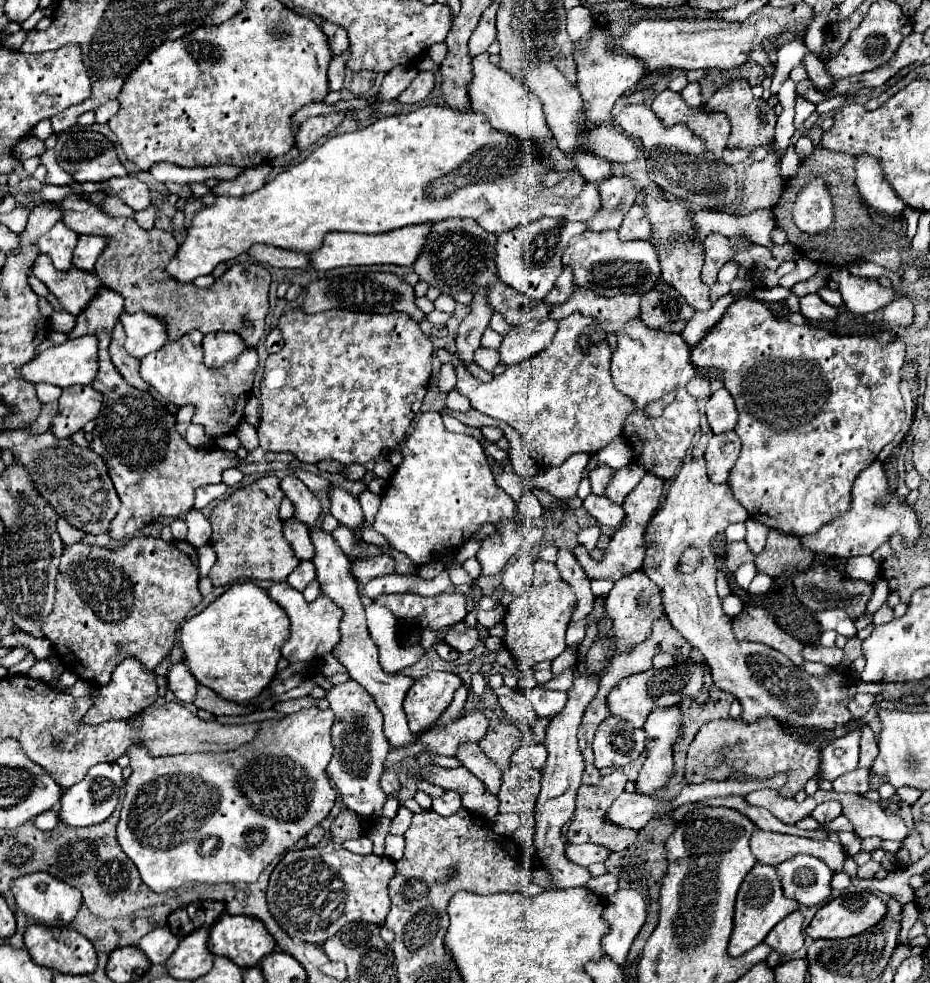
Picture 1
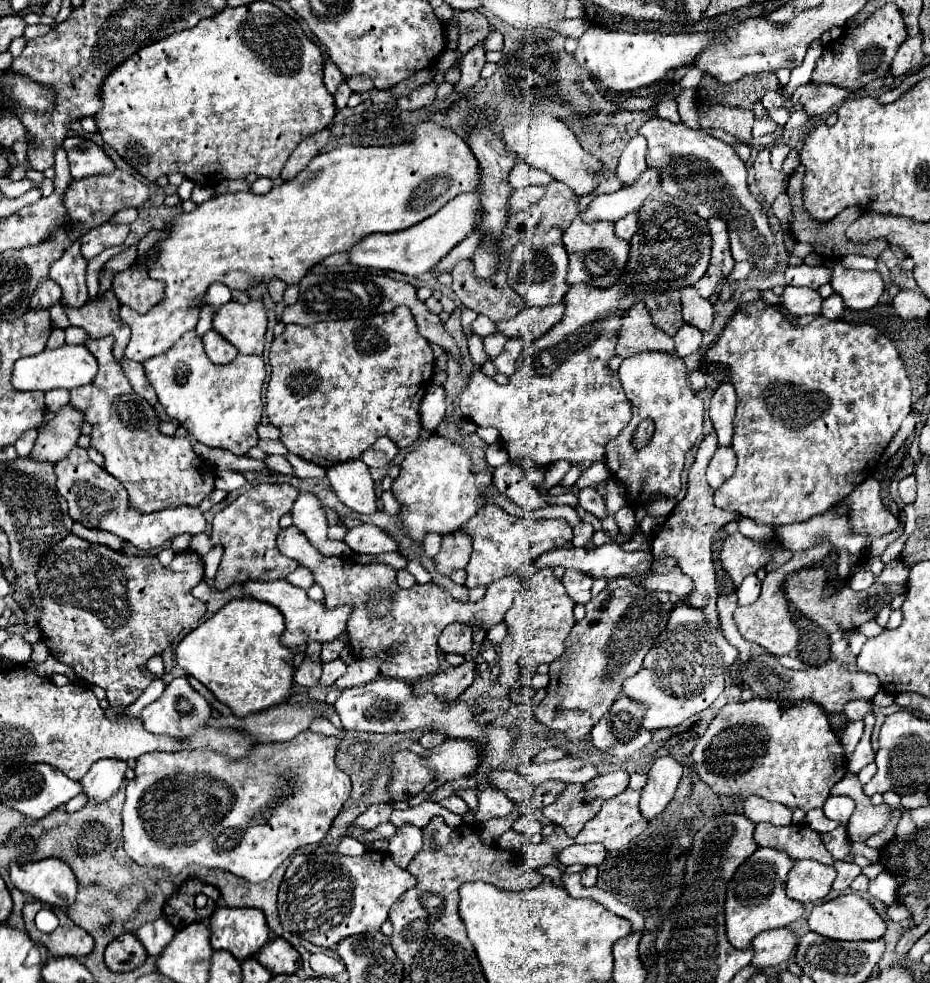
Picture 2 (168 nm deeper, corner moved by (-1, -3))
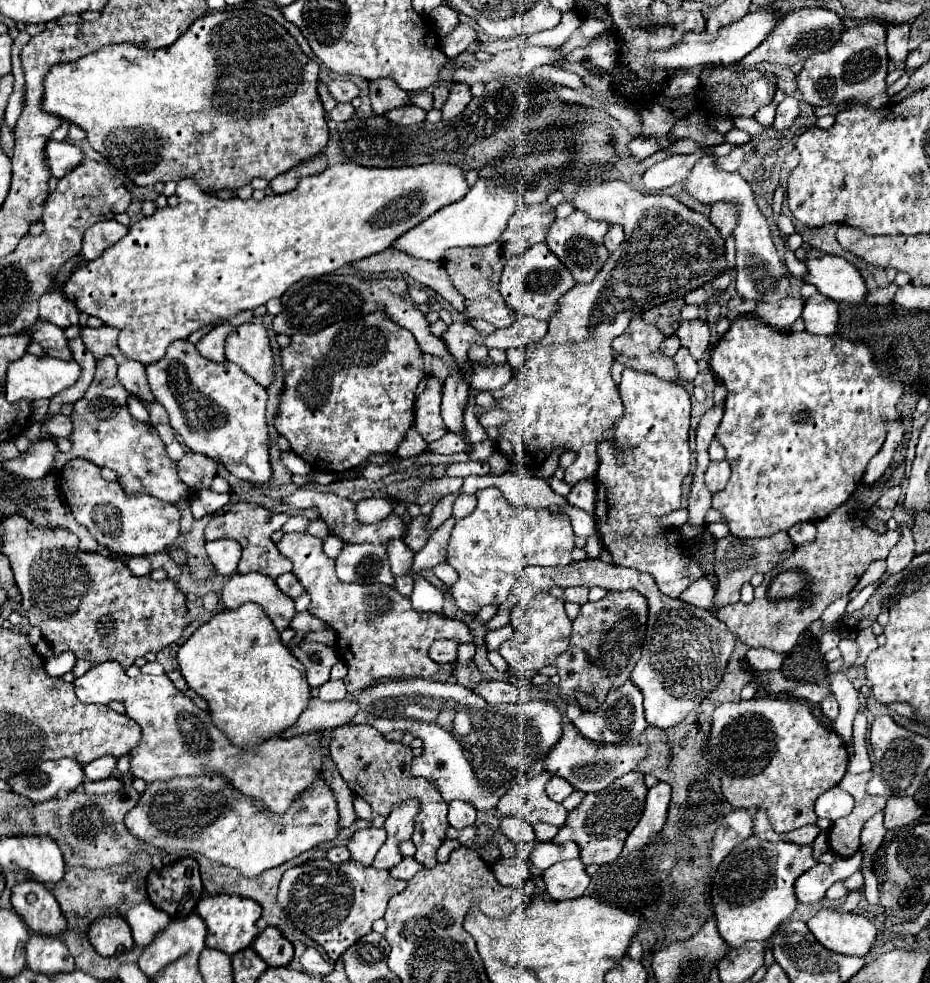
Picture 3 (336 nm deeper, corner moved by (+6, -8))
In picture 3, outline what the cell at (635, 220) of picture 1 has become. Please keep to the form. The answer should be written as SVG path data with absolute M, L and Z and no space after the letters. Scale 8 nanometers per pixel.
M618 224L610 226L610 230L608 230L606 238L604 238L604 244L606 244L606 248L608 248L610 252L614 252L622 240L624 240L624 230L622 230Z

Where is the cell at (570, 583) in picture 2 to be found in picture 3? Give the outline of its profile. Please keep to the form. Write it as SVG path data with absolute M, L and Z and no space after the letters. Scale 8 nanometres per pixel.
M564 588L564 602L588 602L588 588Z

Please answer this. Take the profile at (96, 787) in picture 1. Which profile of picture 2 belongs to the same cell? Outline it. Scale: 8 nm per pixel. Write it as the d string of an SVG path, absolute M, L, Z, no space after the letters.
M101 759L97 761L81 779L83 791L91 801L103 803L109 799L125 779L127 763L119 759Z

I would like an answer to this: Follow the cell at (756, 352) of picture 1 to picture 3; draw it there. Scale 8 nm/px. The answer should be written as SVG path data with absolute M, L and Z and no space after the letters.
M742 314L732 322L730 330L722 336L722 340L712 348L710 368L722 380L722 384L728 390L728 396L726 396L726 402L724 402L724 418L722 418L722 422L718 426L716 438L726 448L726 462L732 468L732 476L730 476L726 488L712 494L712 508L718 510L728 520L730 532L734 536L742 538L742 540L772 536L772 534L776 534L780 530L790 530L798 522L818 522L824 516L828 516L834 508L844 504L856 492L856 488L860 486L870 458L884 444L886 434L888 434L888 424L892 420L898 420L896 402L902 396L902 384L896 382L890 374L884 374L876 366L874 354L866 344L846 340L846 338L842 338L838 334L812 336L806 330L804 332L780 332L780 330L764 324L762 320L756 320L756 316L752 316L752 314Z

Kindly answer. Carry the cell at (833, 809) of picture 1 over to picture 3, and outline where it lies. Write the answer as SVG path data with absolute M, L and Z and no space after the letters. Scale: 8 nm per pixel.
M838 786L830 788L816 800L816 816L826 818L830 822L848 816L852 808L854 808L854 798L848 792L840 790Z

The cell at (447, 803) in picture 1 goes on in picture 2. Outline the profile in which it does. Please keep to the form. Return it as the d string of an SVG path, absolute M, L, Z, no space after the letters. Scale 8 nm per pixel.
M451 795L451 797L443 799L443 801L441 801L441 805L443 805L443 807L447 807L449 811L457 813L457 815L465 815L465 813L469 811L467 803L465 803L461 797L457 797L457 795Z

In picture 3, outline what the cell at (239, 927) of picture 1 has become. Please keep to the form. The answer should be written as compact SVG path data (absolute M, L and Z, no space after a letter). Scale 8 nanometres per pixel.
M208 896L208 898L202 898L196 904L196 914L200 914L200 918L206 922L206 928L208 928L206 946L222 950L228 956L234 956L236 952L248 948L260 932L256 926L258 918L262 916L260 904L256 904L252 900L244 900L240 896Z

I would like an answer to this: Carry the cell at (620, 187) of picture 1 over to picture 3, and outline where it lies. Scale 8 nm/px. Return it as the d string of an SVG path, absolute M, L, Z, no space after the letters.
M636 136L630 144L628 144L628 152L638 158L644 160L648 156L652 156L656 152L656 140L654 138L644 138L644 136Z

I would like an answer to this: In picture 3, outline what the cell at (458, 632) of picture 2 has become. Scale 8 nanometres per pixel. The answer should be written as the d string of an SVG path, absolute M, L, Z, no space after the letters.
M436 640L430 646L430 658L438 664L446 664L446 662L456 662L456 650L458 650L458 642L454 640Z

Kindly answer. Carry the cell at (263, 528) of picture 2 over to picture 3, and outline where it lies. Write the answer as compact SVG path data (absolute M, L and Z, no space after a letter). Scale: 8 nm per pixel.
M238 502L234 504L228 512L224 514L216 514L212 516L212 520L208 522L206 530L204 530L204 540L212 542L212 540L220 540L220 538L228 538L228 540L236 540L242 546L242 558L238 564L238 574L248 574L248 572L258 572L270 578L278 578L280 574L292 572L292 562L288 558L284 558L276 544L272 542L272 532L280 530L286 520L290 516L286 512L272 512L270 508L262 506L262 504L254 504L254 502Z

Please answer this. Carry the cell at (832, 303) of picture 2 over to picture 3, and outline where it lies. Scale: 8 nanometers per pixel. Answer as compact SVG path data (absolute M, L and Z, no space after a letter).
M814 294L806 300L802 318L806 322L806 332L830 336L838 326L838 304L822 294Z

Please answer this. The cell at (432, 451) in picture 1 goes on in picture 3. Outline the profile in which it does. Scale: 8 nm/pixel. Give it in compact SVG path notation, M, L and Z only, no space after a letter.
M420 574L412 576L412 580L414 580L414 590L412 590L410 600L412 600L414 610L418 610L418 612L442 612L442 604L444 604L442 592Z

